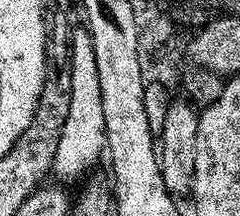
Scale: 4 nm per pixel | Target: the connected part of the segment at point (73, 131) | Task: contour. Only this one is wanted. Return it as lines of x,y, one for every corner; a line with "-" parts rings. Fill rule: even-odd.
87,28
71,30
72,63
70,111
62,127
58,140
55,172
64,177
76,177
79,173
87,174
92,164
105,152
104,120
102,119
102,87
98,87
98,62
94,59
94,43

